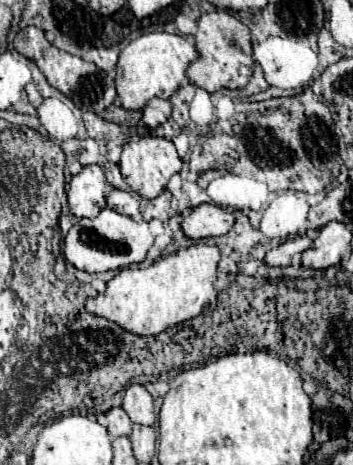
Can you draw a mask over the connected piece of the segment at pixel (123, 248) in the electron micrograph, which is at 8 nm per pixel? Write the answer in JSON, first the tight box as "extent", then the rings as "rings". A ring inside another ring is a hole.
{"extent":[63,208,153,274],"rings":[[[103,208],[97,218],[81,218],[69,234],[65,236],[63,254],[67,262],[71,262],[75,268],[85,270],[89,274],[95,272],[107,272],[117,270],[135,262],[143,262],[147,256],[147,250],[153,246],[153,236],[147,222],[135,222],[129,216],[117,214],[111,208]]]}

